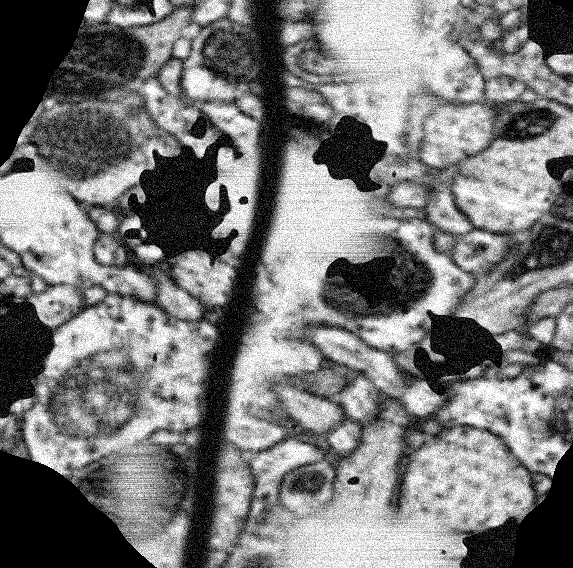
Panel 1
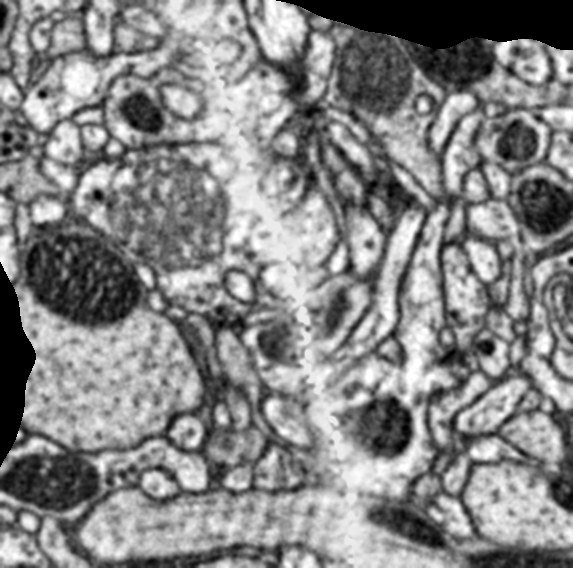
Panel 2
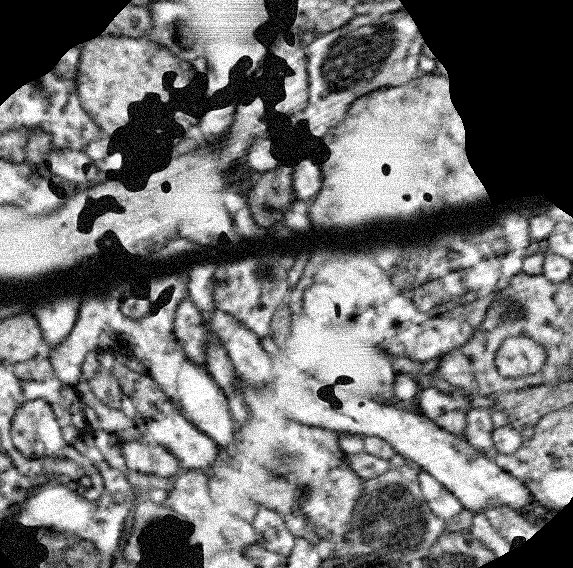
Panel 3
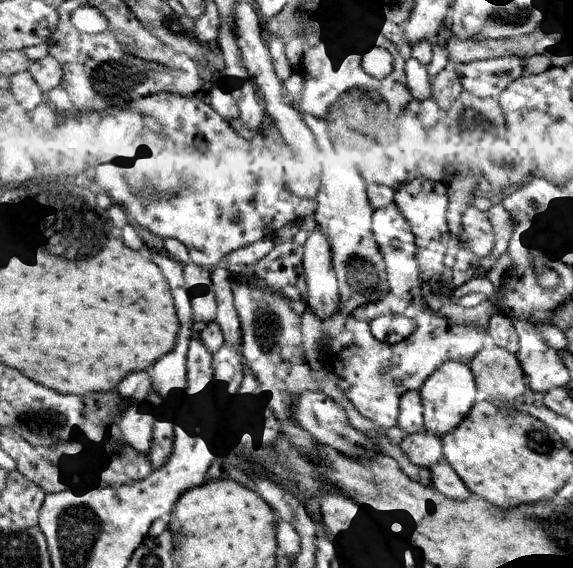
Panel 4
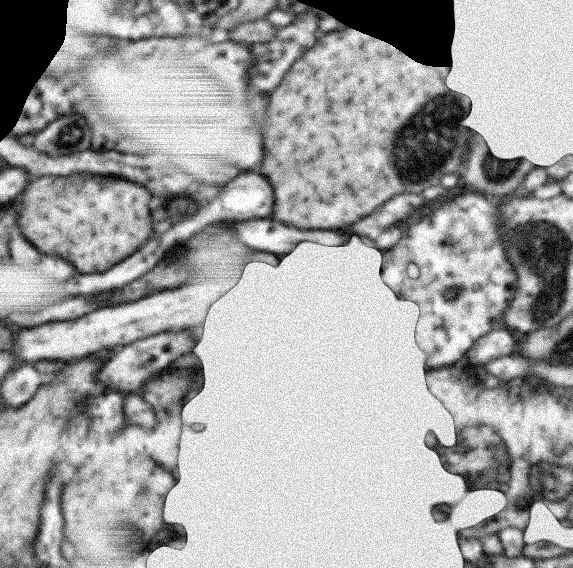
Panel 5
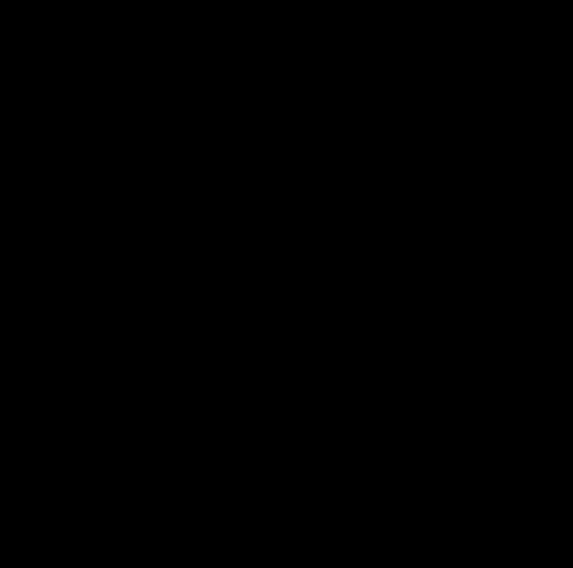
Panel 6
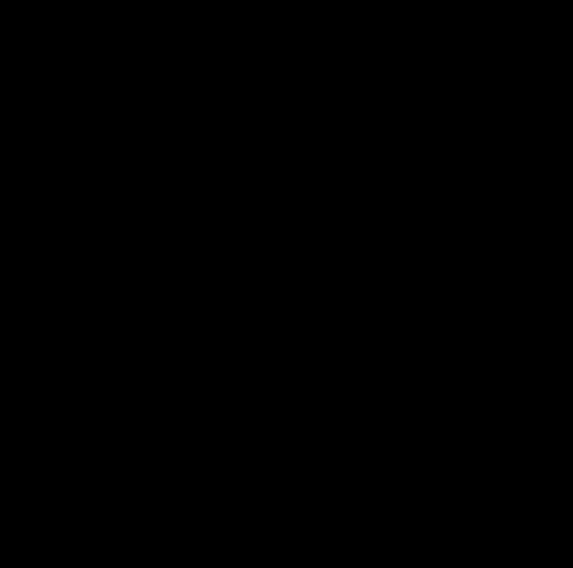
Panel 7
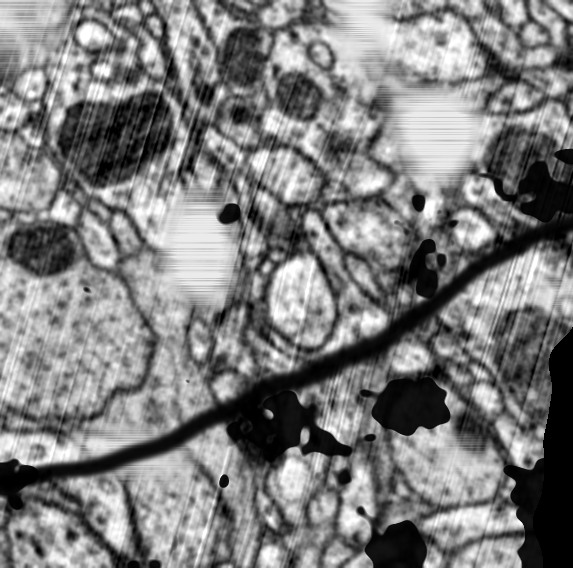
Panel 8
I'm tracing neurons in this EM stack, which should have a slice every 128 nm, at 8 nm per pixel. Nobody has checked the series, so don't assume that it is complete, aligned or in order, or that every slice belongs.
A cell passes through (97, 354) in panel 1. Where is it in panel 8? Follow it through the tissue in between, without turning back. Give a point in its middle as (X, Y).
(335, 134)

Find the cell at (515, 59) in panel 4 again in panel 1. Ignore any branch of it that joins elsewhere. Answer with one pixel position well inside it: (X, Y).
(228, 57)

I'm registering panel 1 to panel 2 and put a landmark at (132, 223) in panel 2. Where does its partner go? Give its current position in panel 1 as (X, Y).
(109, 420)

